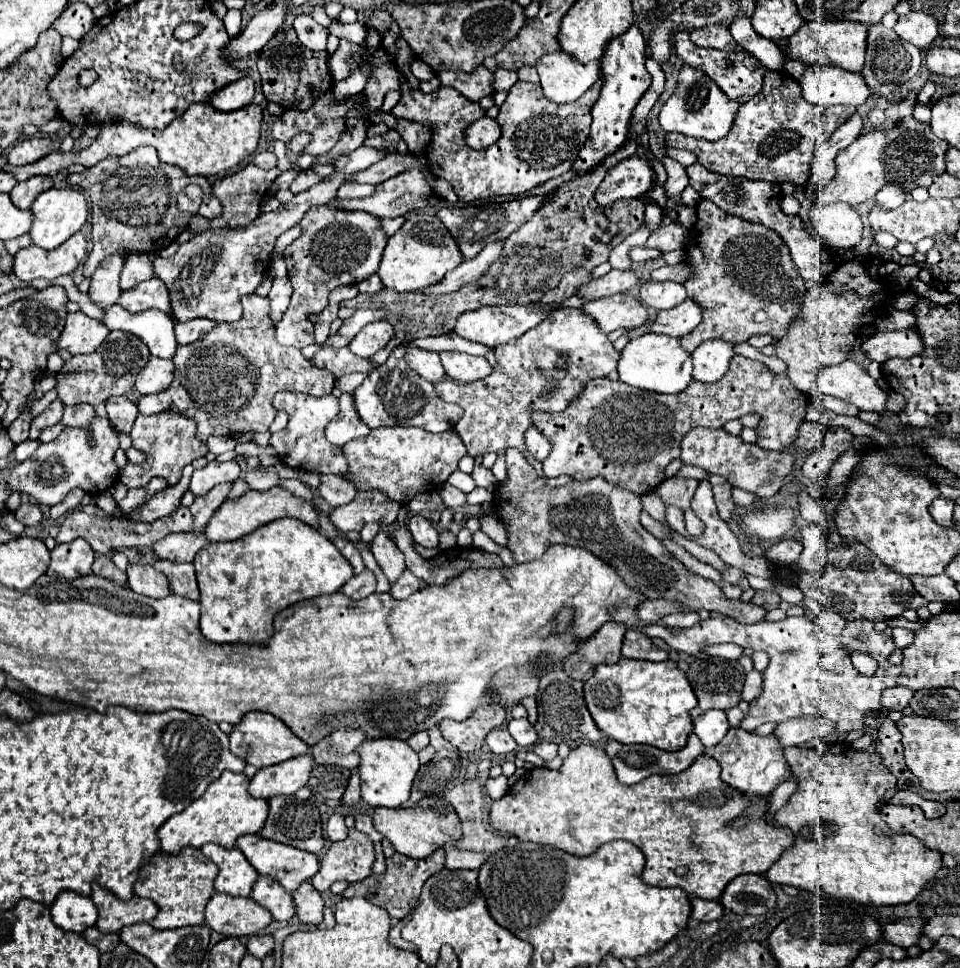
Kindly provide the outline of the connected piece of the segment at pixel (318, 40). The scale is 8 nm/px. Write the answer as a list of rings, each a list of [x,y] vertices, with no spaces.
[[[298,15],[294,19],[294,31],[300,39],[300,43],[312,51],[324,51],[326,49],[326,39],[328,31],[318,25],[310,15]]]

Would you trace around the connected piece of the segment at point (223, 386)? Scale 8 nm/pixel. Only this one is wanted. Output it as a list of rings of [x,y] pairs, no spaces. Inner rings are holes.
[[[242,297],[242,317],[236,323],[218,323],[202,339],[180,345],[174,363],[174,381],[156,395],[142,395],[138,409],[142,415],[162,411],[180,411],[198,423],[198,437],[206,441],[210,435],[236,435],[244,431],[268,431],[276,417],[272,399],[280,391],[322,397],[334,387],[334,377],[310,365],[300,349],[284,347],[276,341],[274,325],[266,317],[270,305],[266,297]]]

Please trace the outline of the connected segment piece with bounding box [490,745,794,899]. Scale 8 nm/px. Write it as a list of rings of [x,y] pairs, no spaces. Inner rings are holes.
[[[580,745],[576,747],[562,763],[562,767],[558,771],[552,771],[552,769],[546,769],[546,767],[540,767],[540,769],[532,769],[528,773],[524,773],[512,787],[510,791],[494,801],[492,805],[492,811],[490,811],[490,823],[494,827],[494,831],[498,833],[504,833],[504,835],[516,835],[520,841],[534,841],[534,843],[540,843],[540,845],[552,845],[552,847],[558,847],[570,855],[592,855],[600,845],[608,843],[608,841],[616,841],[616,839],[624,839],[624,841],[630,841],[634,843],[646,857],[646,867],[644,867],[644,873],[642,873],[642,879],[644,883],[648,885],[656,885],[656,887],[682,887],[690,897],[702,897],[702,899],[720,899],[720,895],[724,893],[726,885],[738,877],[738,875],[744,875],[744,873],[766,873],[778,859],[780,855],[790,849],[794,845],[794,837],[790,833],[788,827],[782,827],[778,823],[774,823],[772,819],[766,817],[768,813],[768,801],[766,797],[758,797],[758,801],[754,801],[754,797],[746,797],[742,795],[740,791],[736,791],[734,787],[726,785],[722,779],[720,779],[720,765],[710,757],[710,755],[702,755],[698,757],[698,761],[694,761],[686,771],[678,773],[678,775],[654,775],[654,777],[648,777],[646,781],[640,781],[636,785],[622,785],[618,779],[616,779],[616,773],[614,773],[614,767],[610,763],[610,759],[606,757],[606,753],[600,751],[600,747],[594,747],[594,745]],[[736,817],[748,817],[746,825],[742,827],[732,827],[730,821],[734,821]]]

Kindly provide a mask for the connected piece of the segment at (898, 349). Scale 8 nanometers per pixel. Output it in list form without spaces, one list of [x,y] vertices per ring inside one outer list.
[[[914,327],[902,331],[884,331],[884,333],[878,331],[870,335],[860,345],[860,349],[870,361],[878,363],[884,363],[886,359],[892,357],[910,359],[922,351],[922,339]]]

